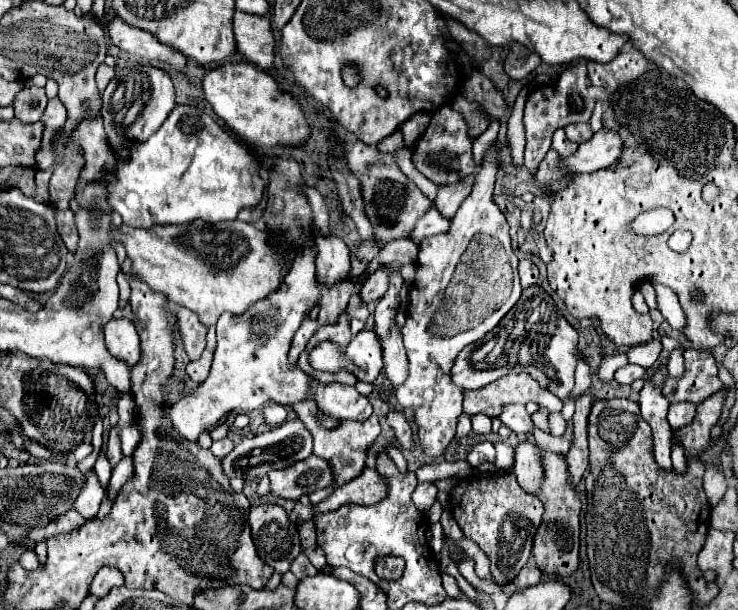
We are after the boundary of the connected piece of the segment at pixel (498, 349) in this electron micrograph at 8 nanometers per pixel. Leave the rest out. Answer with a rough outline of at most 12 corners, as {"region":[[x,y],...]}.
{"region":[[540,285],[460,351],[452,381],[524,371],[566,401],[578,333]]}

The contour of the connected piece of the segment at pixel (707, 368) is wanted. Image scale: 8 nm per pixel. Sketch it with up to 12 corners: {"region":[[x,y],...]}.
{"region":[[686,349],[684,375],[666,375],[670,403],[702,403],[722,391],[716,359]]}

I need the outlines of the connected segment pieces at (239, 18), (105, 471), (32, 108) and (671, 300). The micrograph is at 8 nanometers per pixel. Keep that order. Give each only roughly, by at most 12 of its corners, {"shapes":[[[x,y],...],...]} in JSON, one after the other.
{"shapes":[[[236,11],[238,53],[260,69],[276,59],[268,17]],[[100,451],[94,471],[102,485],[110,479],[110,461]],[[24,85],[14,97],[14,115],[22,123],[40,121],[46,93]],[[654,285],[660,313],[672,329],[682,331],[686,317],[678,297],[664,285]]]}

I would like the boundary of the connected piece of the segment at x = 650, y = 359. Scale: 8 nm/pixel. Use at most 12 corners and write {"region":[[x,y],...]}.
{"region":[[660,341],[630,347],[628,363],[648,369],[662,351]]}

